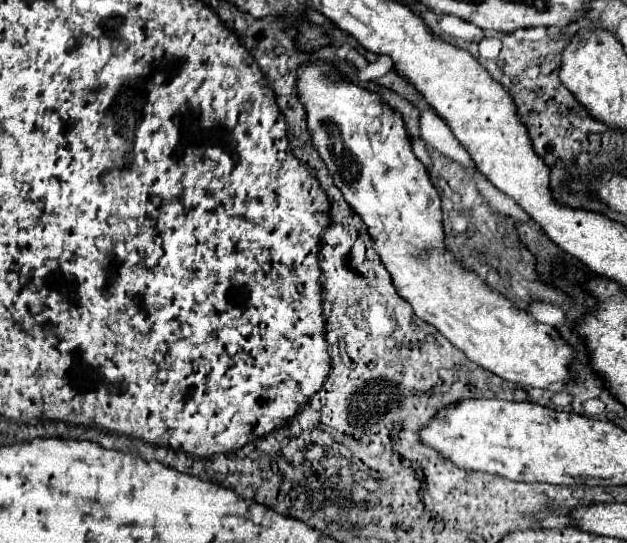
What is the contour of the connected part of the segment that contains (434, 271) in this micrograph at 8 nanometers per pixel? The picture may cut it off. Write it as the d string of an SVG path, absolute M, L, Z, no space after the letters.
M322 61L302 65L302 69L298 71L298 93L302 105L308 111L308 125L312 131L314 147L324 159L346 203L366 223L368 235L374 241L374 249L380 255L382 265L392 275L392 283L398 295L410 303L416 317L436 327L470 361L506 381L540 389L548 389L550 385L566 385L566 381L570 381L568 365L574 351L560 339L558 331L552 325L536 321L528 311L510 307L510 301L500 291L492 289L478 273L466 269L458 263L456 257L448 253L444 245L440 195L434 189L424 165L412 151L412 141L406 133L400 113L382 103L378 93L372 93L354 83L340 81L338 73L334 73L332 67Z

